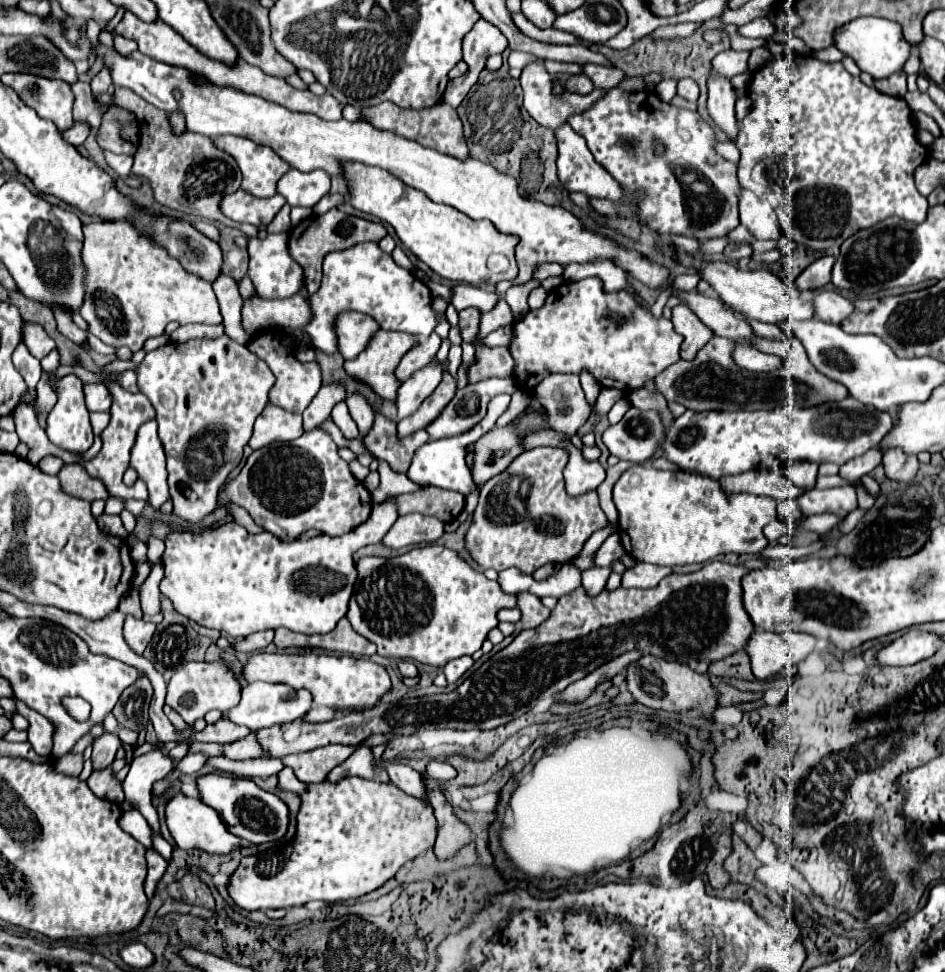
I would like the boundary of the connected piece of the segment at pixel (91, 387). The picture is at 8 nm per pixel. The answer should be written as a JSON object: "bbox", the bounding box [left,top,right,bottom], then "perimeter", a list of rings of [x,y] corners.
{"bbox":[84,384,112,412],"perimeter":[[[84,384],[84,394],[90,412],[110,412],[112,394],[106,384]]]}

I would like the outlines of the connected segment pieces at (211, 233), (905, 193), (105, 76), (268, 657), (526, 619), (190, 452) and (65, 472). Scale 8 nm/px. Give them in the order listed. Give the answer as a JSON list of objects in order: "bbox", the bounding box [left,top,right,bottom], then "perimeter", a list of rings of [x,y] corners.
[{"bbox":[194,220,220,240],"perimeter":[[[200,220],[200,222],[196,222],[194,224],[200,232],[204,232],[208,238],[212,238],[212,240],[218,240],[220,238],[220,230],[212,224],[212,222],[206,222],[206,220]]]},{"bbox":[736,52,928,250],"perimeter":[[[788,52],[788,58],[772,58],[752,74],[748,86],[752,112],[742,120],[736,146],[740,150],[738,180],[746,190],[766,196],[780,218],[784,234],[814,250],[838,248],[842,240],[860,228],[898,216],[908,222],[924,222],[928,200],[914,186],[914,170],[928,158],[928,148],[916,136],[912,110],[904,98],[888,96],[862,84],[840,62],[822,62],[808,54]]]},{"bbox":[90,68,112,96],"perimeter":[[[102,68],[102,70],[94,76],[94,80],[90,82],[90,86],[92,86],[92,96],[106,92],[110,84],[112,84],[112,80],[110,80],[110,72],[108,72],[108,68]]]},{"bbox":[242,652,392,712],"perimeter":[[[256,652],[242,666],[242,678],[246,682],[270,682],[270,684],[288,684],[292,688],[304,688],[312,694],[312,702],[318,706],[330,706],[338,712],[360,712],[372,708],[380,702],[384,694],[392,690],[390,676],[384,666],[354,658],[354,656],[334,656],[334,654],[278,654],[278,652]]]},{"bbox":[518,592,550,630],"perimeter":[[[528,592],[518,594],[518,608],[520,608],[520,612],[522,612],[522,618],[520,618],[520,622],[518,622],[518,630],[536,628],[536,626],[540,626],[540,624],[548,618],[548,614],[550,614],[550,610],[548,610],[546,606],[542,606],[542,602],[540,602],[538,596],[528,594]]]},{"bbox":[136,336,274,524],"perimeter":[[[220,336],[182,344],[168,342],[146,352],[136,376],[140,392],[156,410],[158,434],[168,458],[174,514],[188,524],[198,524],[218,506],[218,488],[240,464],[252,424],[268,404],[274,374],[246,346]]]},{"bbox":[58,464,110,502],"perimeter":[[[64,464],[62,470],[58,472],[60,478],[60,486],[66,494],[84,498],[88,502],[92,500],[106,500],[110,494],[104,488],[104,484],[98,478],[88,476],[88,472],[84,470],[84,466],[80,464]]]}]

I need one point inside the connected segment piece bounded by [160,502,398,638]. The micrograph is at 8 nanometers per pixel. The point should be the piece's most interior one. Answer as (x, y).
(224, 578)

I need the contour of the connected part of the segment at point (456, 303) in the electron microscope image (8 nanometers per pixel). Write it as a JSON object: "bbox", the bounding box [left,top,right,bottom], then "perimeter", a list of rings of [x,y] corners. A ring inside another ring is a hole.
{"bbox":[450,284,500,312],"perimeter":[[[454,284],[454,286],[450,286],[450,292],[452,292],[450,302],[452,302],[454,308],[474,306],[474,308],[480,308],[482,312],[492,310],[496,300],[500,298],[494,292],[484,292],[484,290],[476,288],[476,286],[468,286],[468,284]]]}

